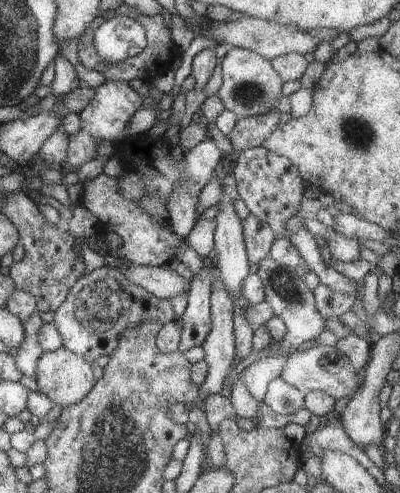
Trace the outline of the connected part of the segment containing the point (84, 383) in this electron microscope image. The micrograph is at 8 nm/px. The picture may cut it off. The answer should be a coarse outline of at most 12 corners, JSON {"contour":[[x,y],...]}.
{"contour":[[63,348],[42,353],[34,379],[63,409],[95,384],[92,364]]}

